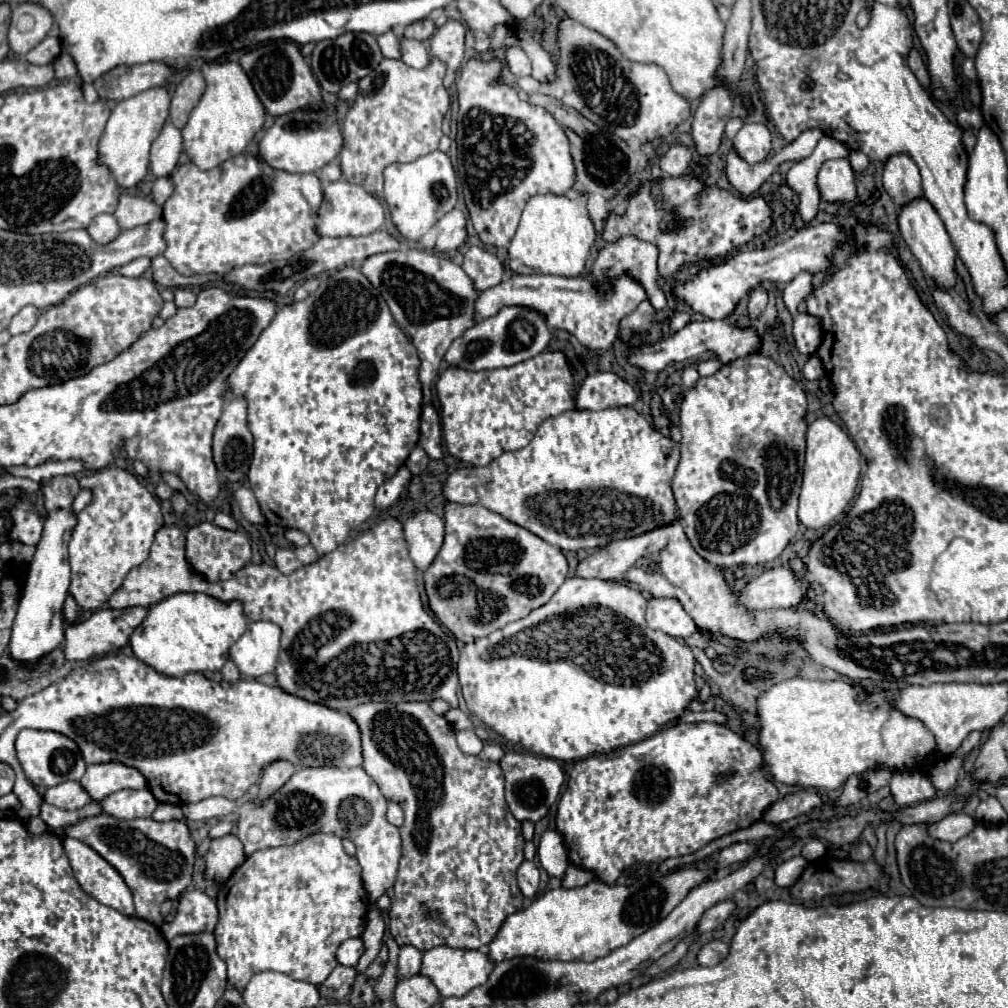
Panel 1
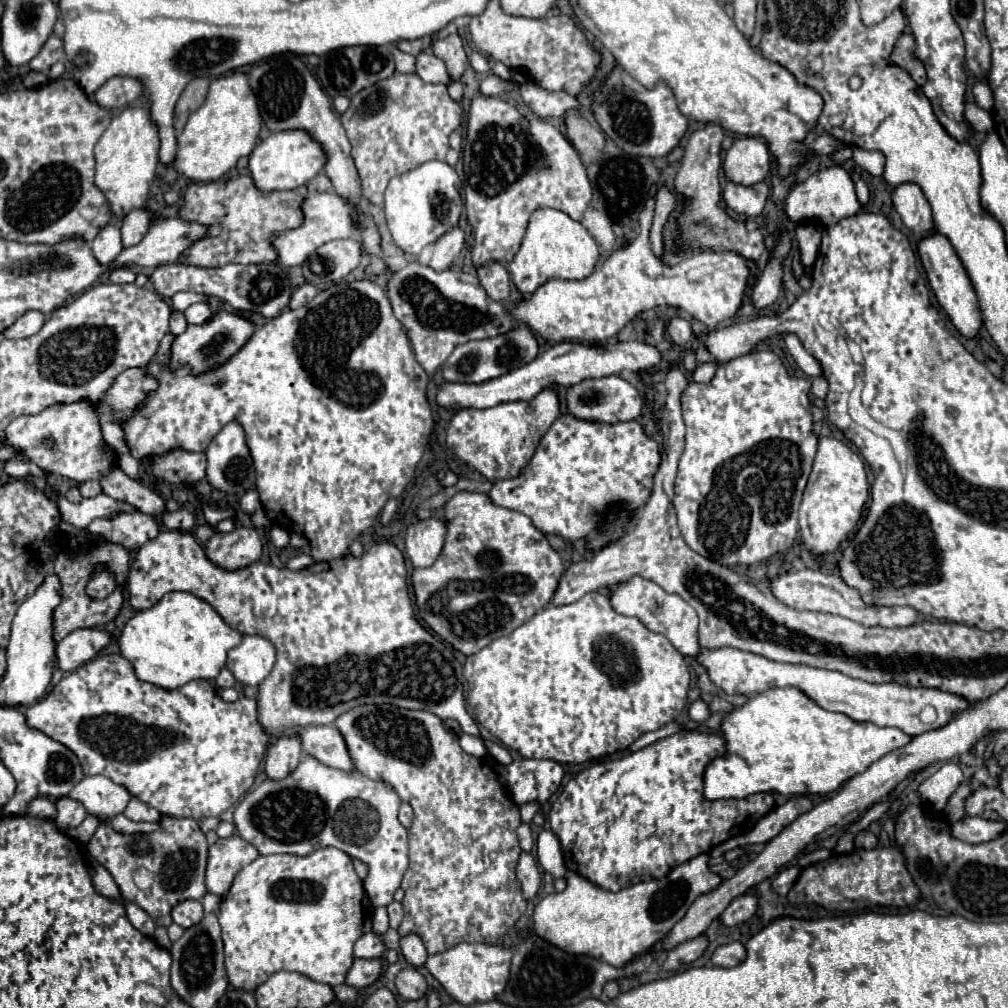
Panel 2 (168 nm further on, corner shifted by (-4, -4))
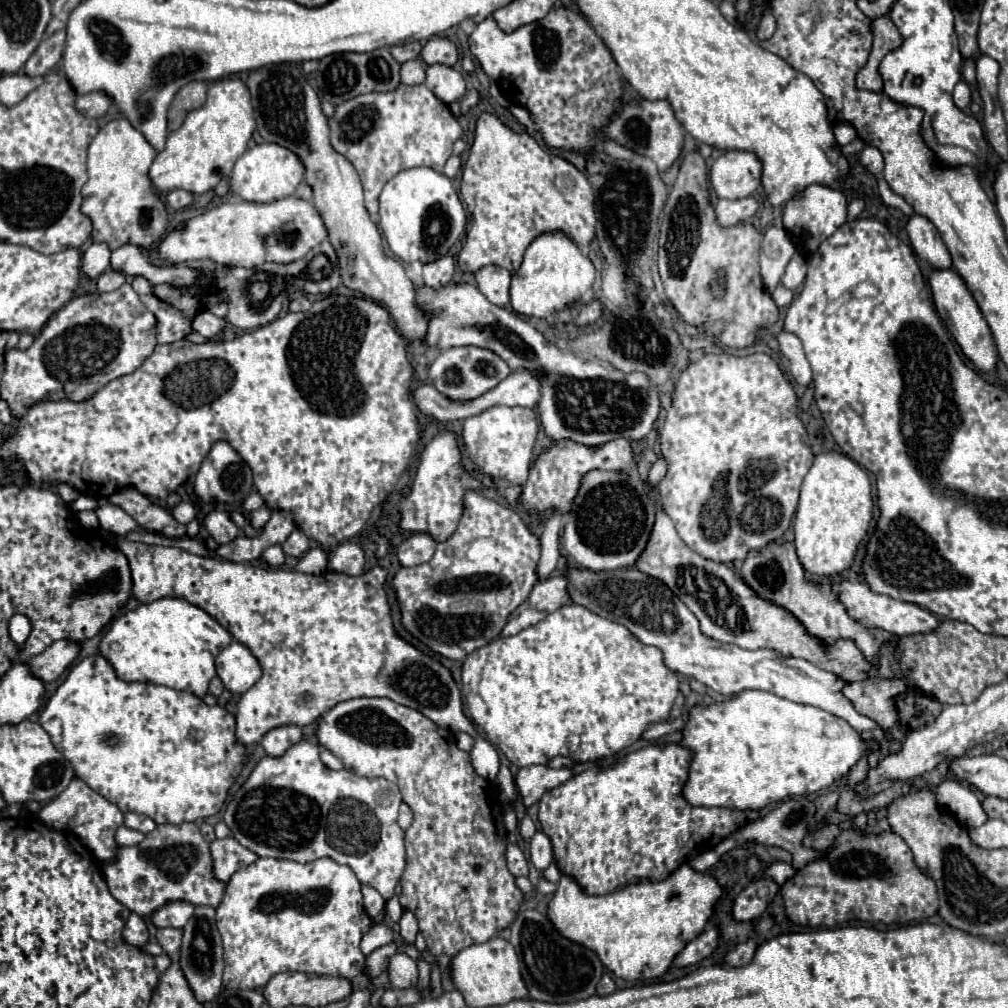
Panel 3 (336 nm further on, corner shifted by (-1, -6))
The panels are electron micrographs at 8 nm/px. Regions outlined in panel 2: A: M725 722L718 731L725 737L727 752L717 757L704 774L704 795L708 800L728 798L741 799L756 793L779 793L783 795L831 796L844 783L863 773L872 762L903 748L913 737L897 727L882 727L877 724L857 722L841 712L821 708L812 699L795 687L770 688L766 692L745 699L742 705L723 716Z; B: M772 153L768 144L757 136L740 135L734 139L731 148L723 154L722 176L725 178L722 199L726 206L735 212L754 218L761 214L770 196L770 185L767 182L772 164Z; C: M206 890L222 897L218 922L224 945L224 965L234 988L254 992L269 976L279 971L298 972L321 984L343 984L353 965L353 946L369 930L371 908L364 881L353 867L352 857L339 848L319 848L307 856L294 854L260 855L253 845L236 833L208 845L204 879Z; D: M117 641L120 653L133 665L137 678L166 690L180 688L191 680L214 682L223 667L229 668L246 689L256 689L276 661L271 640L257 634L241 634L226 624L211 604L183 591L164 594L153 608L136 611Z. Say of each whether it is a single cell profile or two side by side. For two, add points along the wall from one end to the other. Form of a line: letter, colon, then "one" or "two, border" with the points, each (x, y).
A: one
B: two, border (725, 180), (730, 179), (745, 185), (751, 185), (756, 181), (766, 181)
C: two, border (259, 856), (247, 863), (234, 876), (232, 883), (221, 896)
D: two, border (244, 635), (242, 640), (227, 653), (226, 666)

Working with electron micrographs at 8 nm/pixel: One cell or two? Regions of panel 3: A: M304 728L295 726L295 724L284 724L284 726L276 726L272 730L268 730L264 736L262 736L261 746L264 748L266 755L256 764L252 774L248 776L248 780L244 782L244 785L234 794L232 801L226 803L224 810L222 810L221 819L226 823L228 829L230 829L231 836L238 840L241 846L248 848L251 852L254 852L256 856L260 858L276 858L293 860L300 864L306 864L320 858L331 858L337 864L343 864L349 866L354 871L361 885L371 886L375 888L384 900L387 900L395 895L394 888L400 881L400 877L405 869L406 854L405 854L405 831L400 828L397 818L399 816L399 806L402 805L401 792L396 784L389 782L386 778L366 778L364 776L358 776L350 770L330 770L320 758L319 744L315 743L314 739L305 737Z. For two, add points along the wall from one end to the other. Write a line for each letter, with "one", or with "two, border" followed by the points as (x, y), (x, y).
A: two, border (304, 736), (280, 755), (266, 755)

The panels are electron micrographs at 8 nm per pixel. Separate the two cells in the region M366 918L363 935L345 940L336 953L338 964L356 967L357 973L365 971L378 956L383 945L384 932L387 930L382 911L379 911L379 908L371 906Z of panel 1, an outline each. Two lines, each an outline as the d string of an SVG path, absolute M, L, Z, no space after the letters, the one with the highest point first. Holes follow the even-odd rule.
M371 906L366 917L365 931L360 936L365 945L365 952L361 955L356 966L357 973L362 973L369 967L371 962L375 960L383 945L384 932L387 930L387 925L379 908Z
M361 937L345 940L337 950L337 963L343 966L356 967L365 950Z

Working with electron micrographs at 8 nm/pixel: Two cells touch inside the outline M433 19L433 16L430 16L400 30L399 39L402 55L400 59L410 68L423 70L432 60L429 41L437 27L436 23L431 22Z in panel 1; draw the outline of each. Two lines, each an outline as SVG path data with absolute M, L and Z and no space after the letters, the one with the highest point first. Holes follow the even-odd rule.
M433 16L425 18L417 23L410 24L410 26L401 28L400 36L406 39L414 39L418 41L429 42L432 34L436 32L437 24L431 22Z
M399 36L399 39L402 55L400 59L403 60L407 66L410 66L410 68L416 68L416 70L427 68L432 60L429 42L406 39L402 36Z

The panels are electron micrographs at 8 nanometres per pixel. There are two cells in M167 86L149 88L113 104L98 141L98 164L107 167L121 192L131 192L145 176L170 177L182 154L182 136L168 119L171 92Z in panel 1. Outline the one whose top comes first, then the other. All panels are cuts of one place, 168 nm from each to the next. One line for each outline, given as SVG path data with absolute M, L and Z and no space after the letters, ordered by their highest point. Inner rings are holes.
M167 86L149 88L144 92L140 92L131 98L127 98L113 104L112 112L107 120L105 129L100 136L98 141L98 164L107 167L110 175L113 175L117 187L120 188L121 192L131 192L135 184L139 184L145 176L150 176L150 148L153 142L159 137L162 130L162 124L165 119L168 119L169 107L171 101L171 92L168 89L165 90Z
M165 119L159 137L150 148L149 174L156 177L170 177L174 168L178 166L182 154L182 136L176 126L169 119Z

